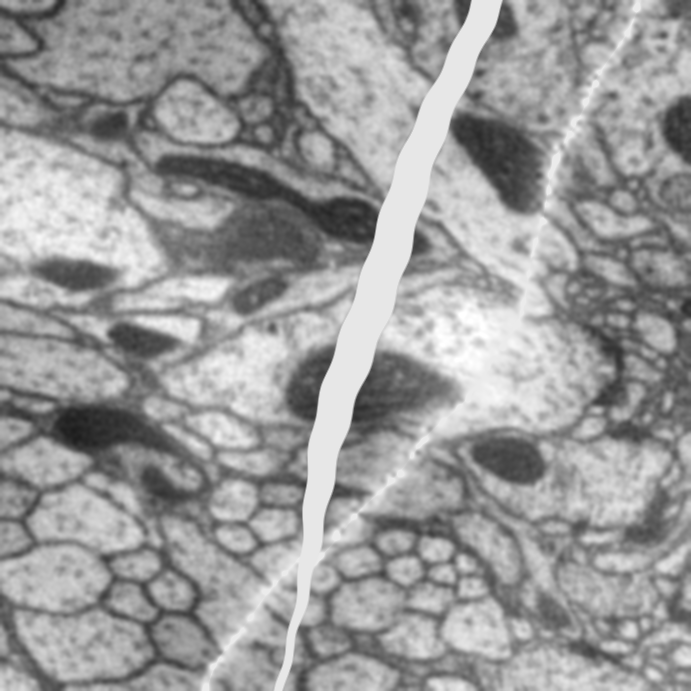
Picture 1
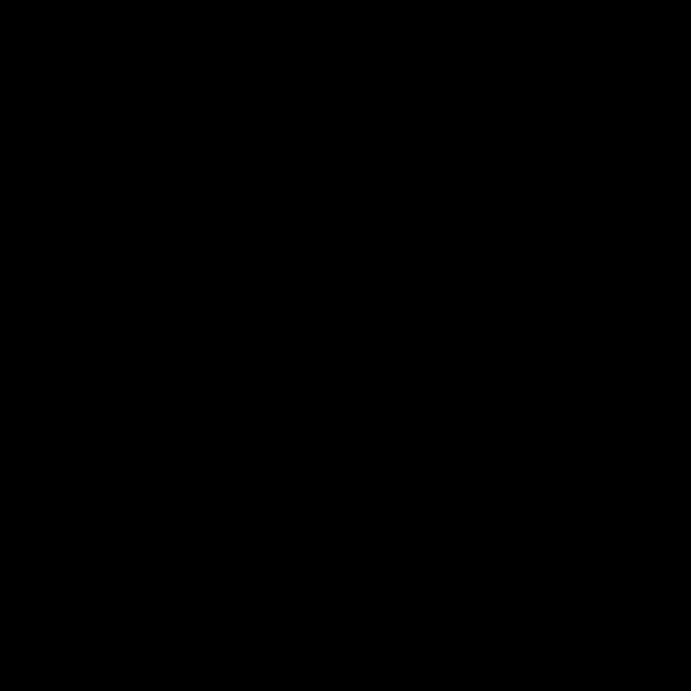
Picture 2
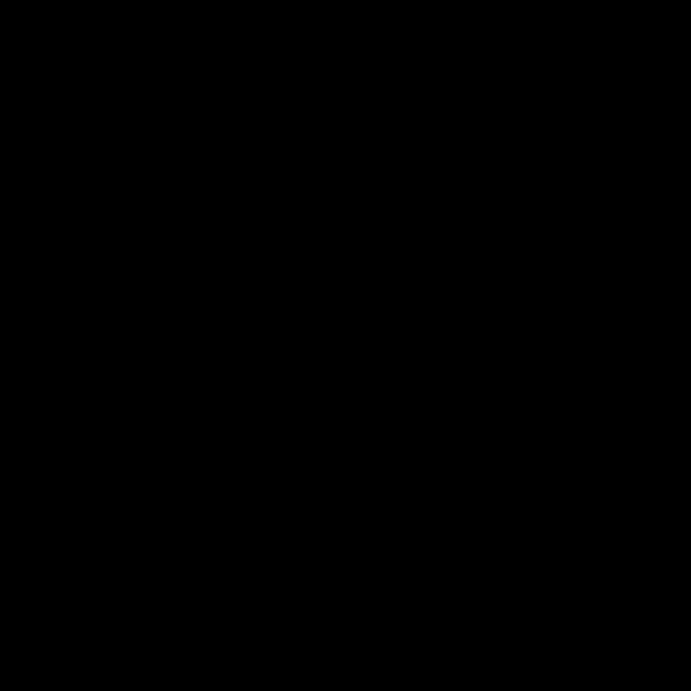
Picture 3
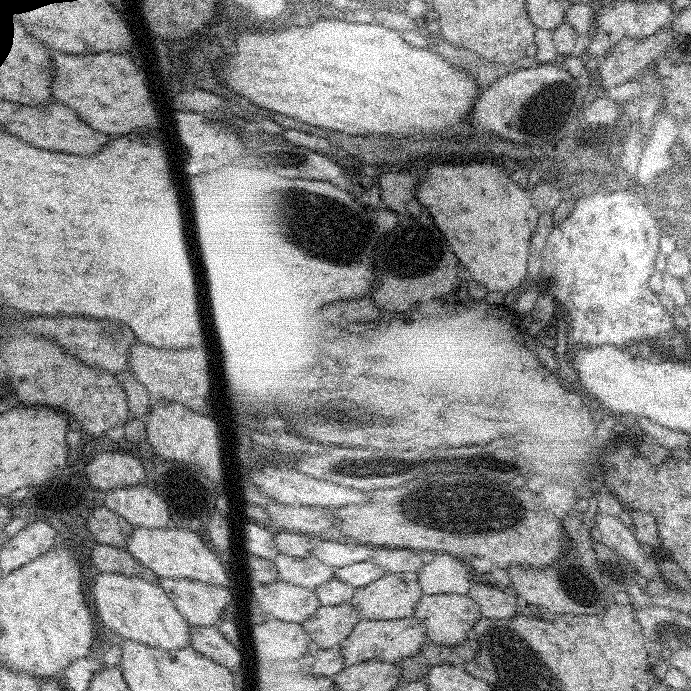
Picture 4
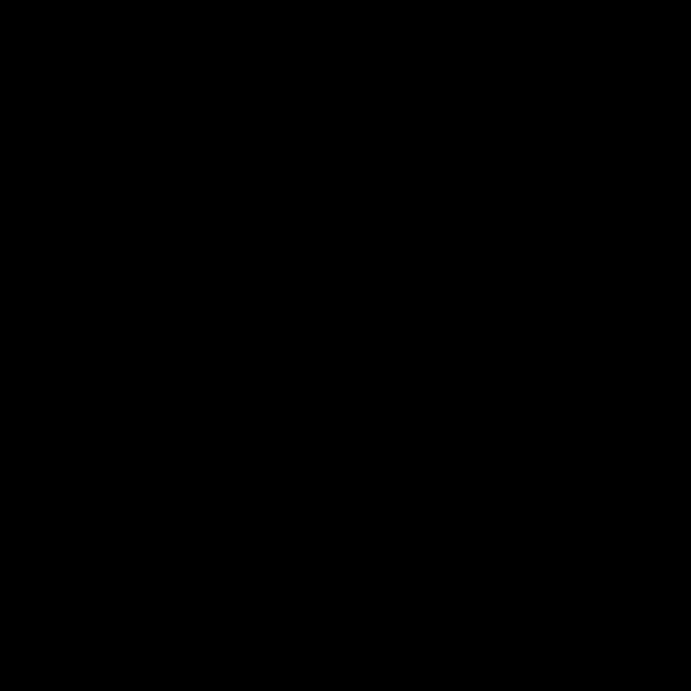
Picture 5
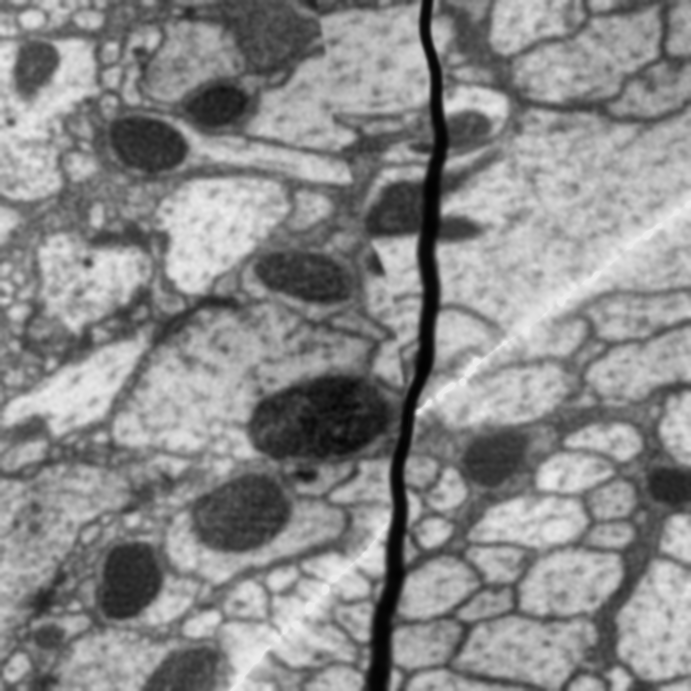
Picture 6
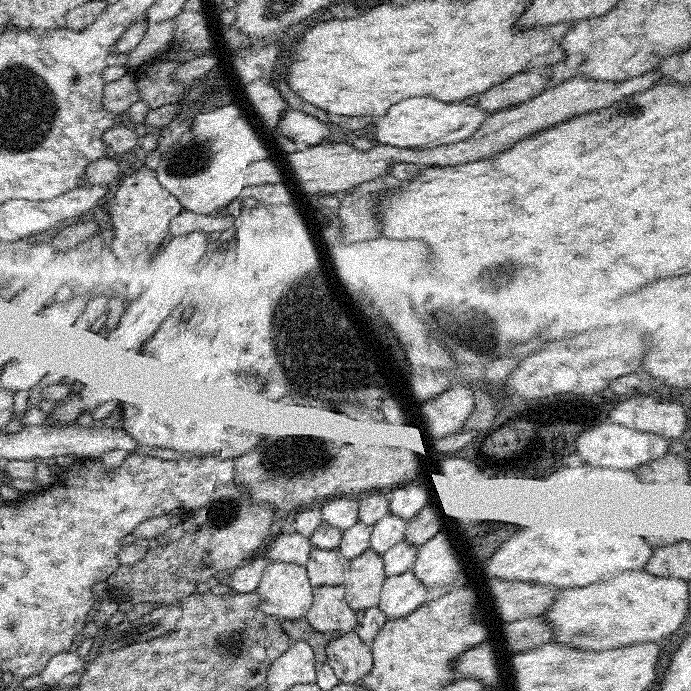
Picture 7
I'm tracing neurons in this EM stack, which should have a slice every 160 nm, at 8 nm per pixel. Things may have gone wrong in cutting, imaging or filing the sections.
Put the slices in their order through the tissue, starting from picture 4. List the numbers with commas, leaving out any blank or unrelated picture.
4, 6, 7, 1

